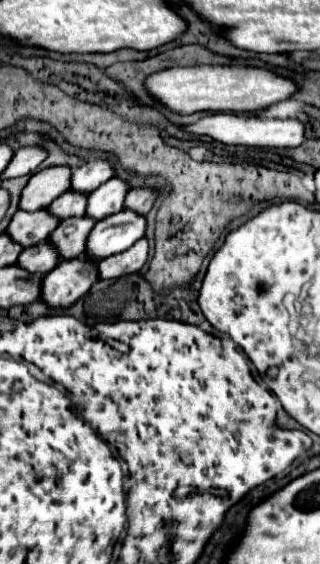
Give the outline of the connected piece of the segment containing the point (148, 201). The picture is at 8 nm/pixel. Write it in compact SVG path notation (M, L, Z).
M131 189L125 197L123 209L131 209L137 215L145 215L153 207L155 197L157 197L157 193L153 189L135 189L135 191Z

